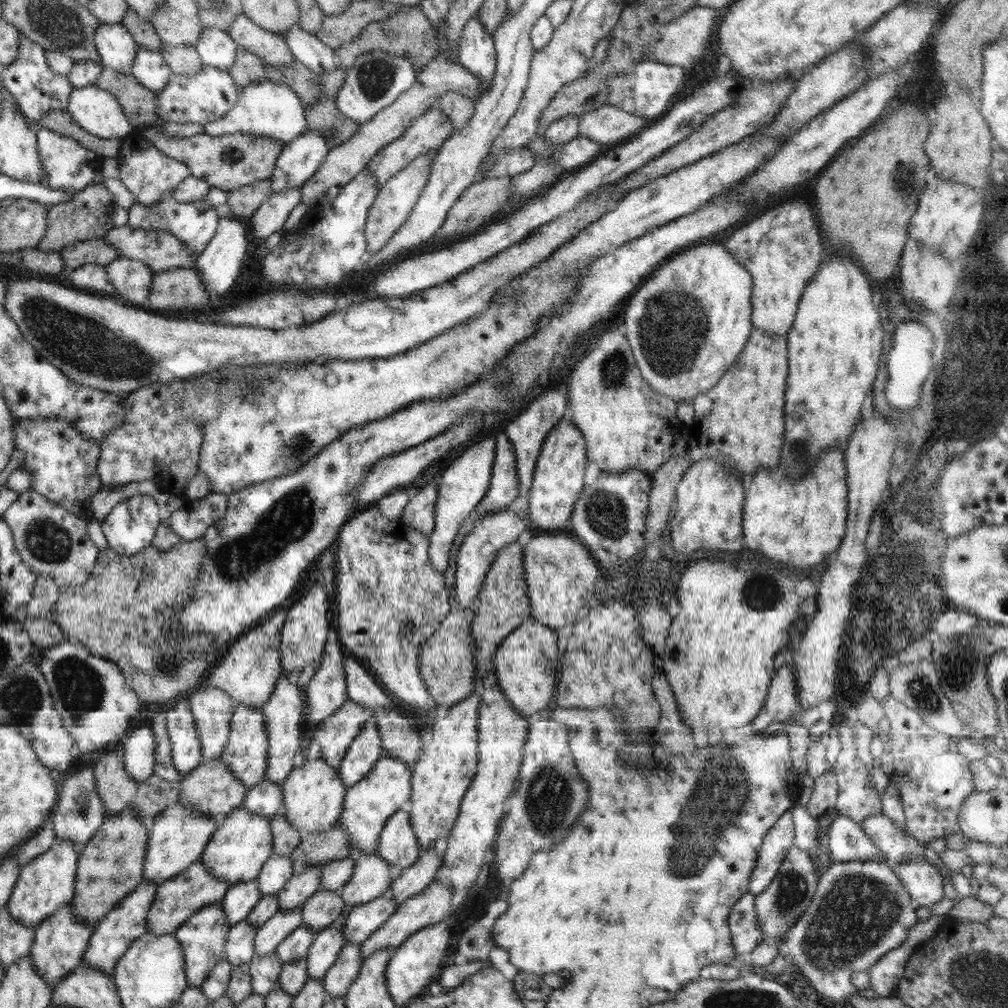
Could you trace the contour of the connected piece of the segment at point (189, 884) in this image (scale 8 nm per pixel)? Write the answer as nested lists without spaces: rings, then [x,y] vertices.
[[[197,860],[190,868],[176,876],[165,880],[162,885],[158,885],[156,894],[146,915],[146,929],[154,937],[164,934],[175,934],[179,926],[188,920],[195,912],[209,904],[221,902],[230,884],[216,878]]]

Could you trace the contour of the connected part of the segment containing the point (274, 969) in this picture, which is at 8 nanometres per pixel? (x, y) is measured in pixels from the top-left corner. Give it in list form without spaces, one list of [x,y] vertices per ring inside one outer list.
[[[275,952],[264,956],[254,955],[249,962],[251,992],[258,992],[260,996],[266,996],[268,992],[277,988],[283,966],[283,962]]]

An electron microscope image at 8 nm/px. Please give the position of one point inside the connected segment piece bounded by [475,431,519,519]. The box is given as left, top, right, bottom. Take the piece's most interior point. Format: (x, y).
(503, 487)

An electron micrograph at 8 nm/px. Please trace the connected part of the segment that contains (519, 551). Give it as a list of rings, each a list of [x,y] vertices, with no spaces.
[[[518,541],[509,544],[498,552],[497,558],[490,565],[486,573],[480,594],[475,604],[475,615],[471,620],[471,636],[476,645],[476,678],[477,683],[490,672],[494,664],[494,654],[498,646],[517,626],[531,617],[531,606],[524,580],[523,545]]]

